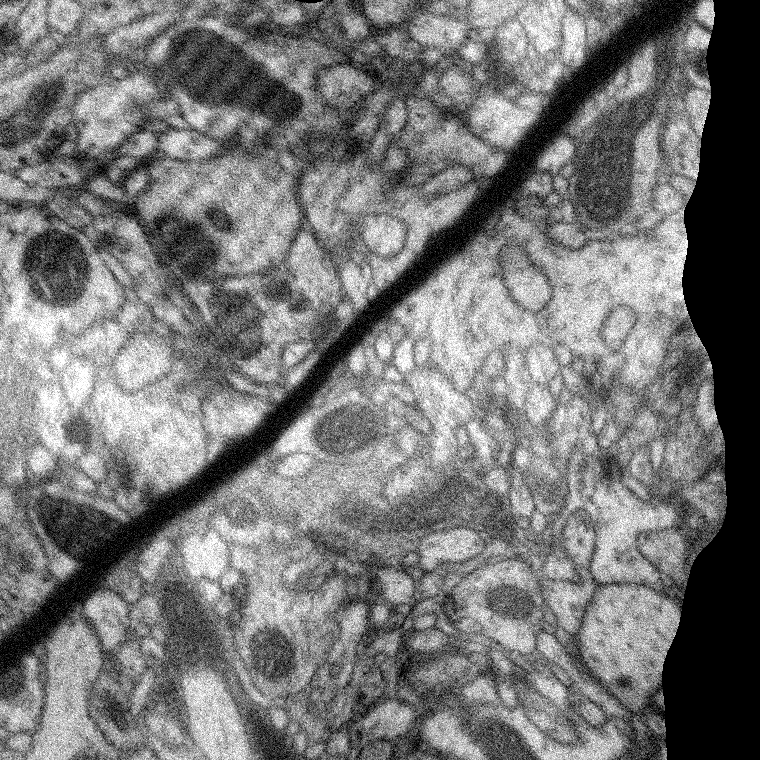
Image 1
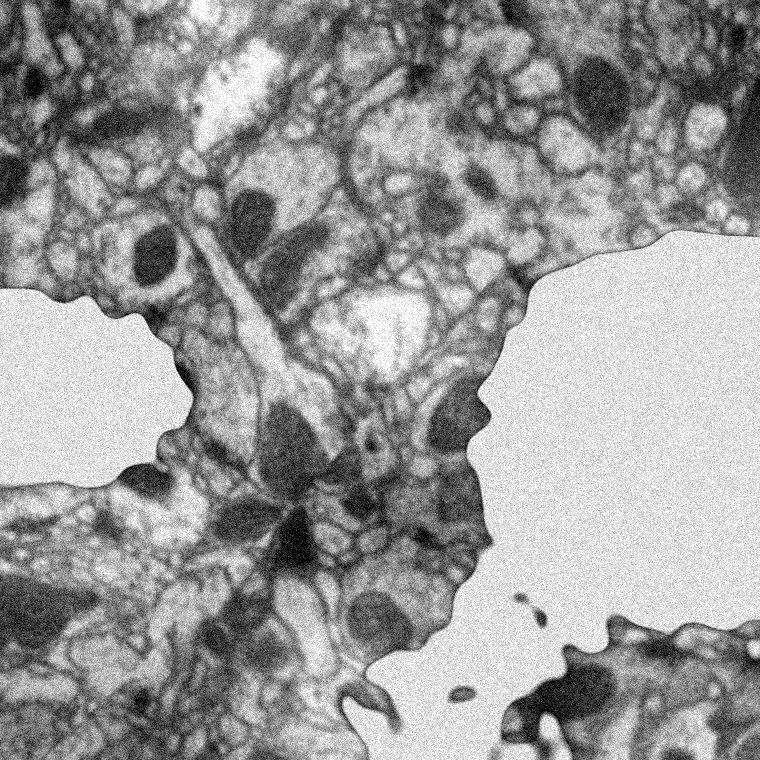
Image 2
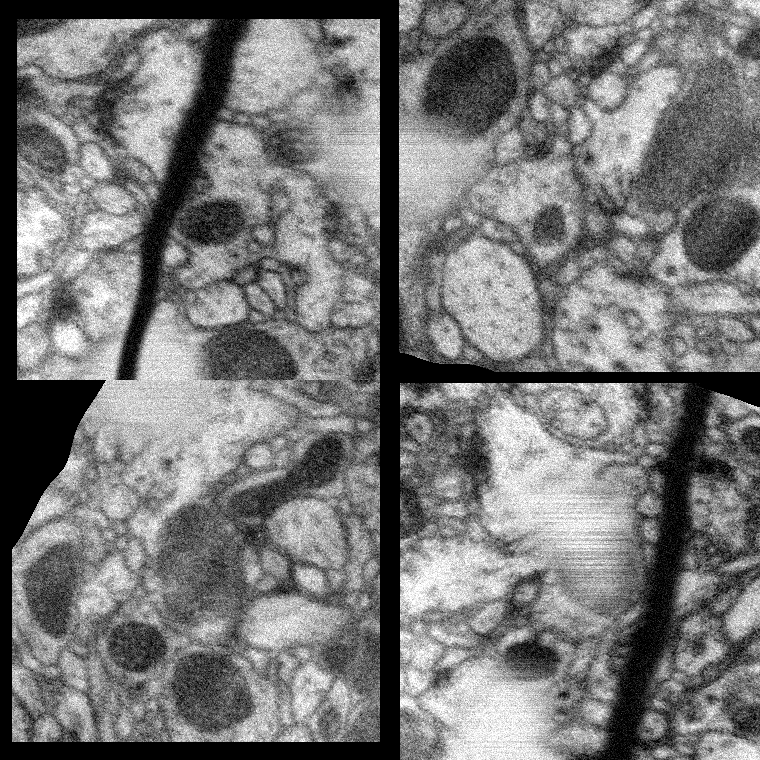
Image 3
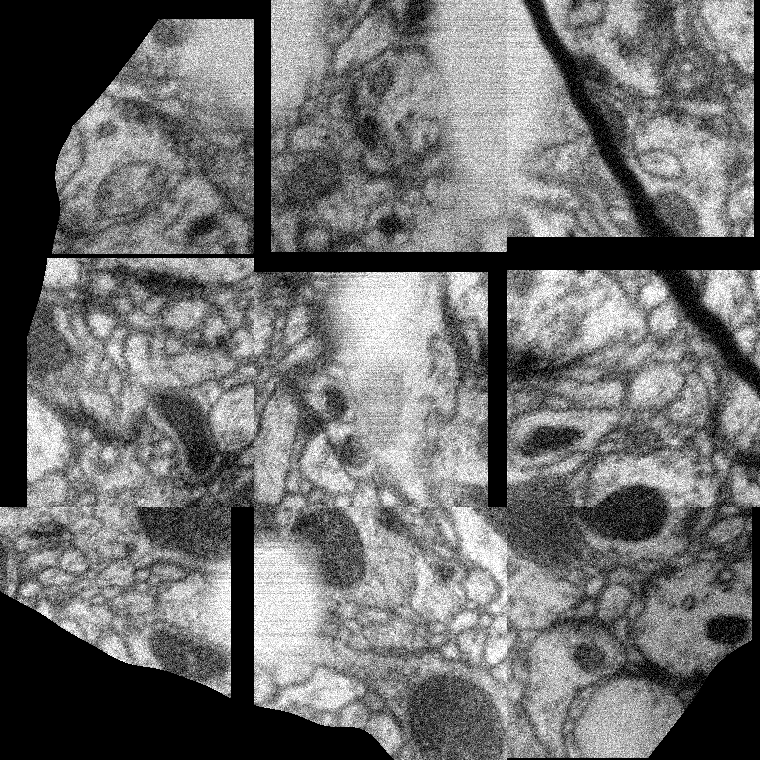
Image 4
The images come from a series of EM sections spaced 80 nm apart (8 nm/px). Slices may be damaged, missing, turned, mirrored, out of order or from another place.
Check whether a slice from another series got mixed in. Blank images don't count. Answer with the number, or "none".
none

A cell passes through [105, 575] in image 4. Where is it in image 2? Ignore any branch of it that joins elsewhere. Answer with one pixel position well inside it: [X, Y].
[232, 732]

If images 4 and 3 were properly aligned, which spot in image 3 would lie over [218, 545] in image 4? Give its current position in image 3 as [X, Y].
[172, 595]

